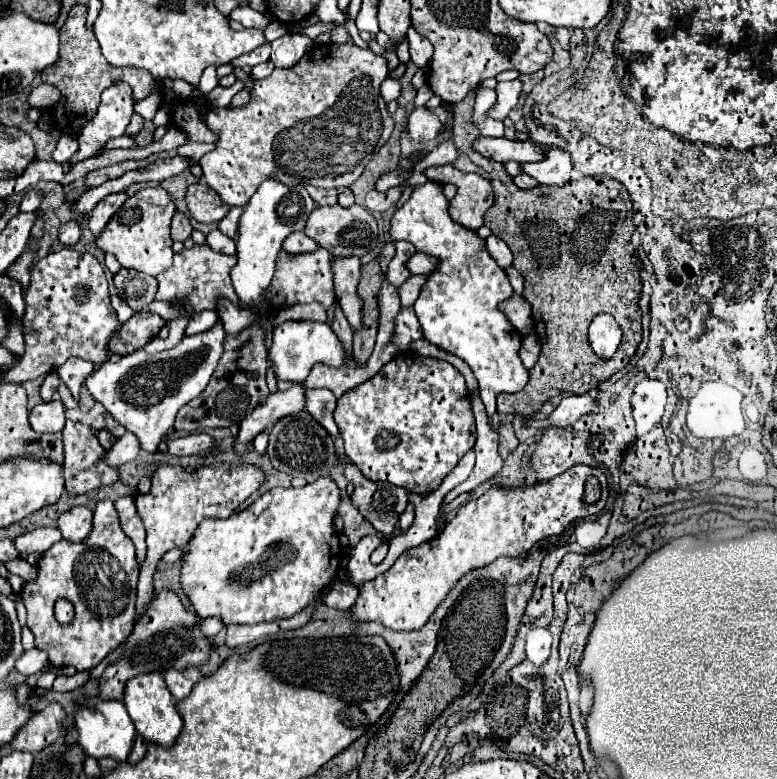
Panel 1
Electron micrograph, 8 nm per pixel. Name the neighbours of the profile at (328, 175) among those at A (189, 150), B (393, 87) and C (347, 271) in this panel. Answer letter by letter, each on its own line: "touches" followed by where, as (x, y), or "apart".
A: touches (207, 152)
B: touches (380, 91)
C: apart

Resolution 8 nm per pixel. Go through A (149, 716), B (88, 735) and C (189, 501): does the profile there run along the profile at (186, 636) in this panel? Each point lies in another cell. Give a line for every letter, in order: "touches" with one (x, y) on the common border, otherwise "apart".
A: touches (139, 675)
B: touches (108, 699)
C: touches (148, 603)

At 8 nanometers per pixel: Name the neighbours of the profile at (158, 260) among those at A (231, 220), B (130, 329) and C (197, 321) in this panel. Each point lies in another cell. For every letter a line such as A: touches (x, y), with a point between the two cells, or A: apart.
A: apart
B: apart
C: apart

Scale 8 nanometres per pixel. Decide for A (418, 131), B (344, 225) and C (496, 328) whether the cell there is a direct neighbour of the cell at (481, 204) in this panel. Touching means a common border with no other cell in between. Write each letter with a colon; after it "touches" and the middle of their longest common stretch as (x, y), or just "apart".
A: apart
B: apart
C: touches (457, 221)

